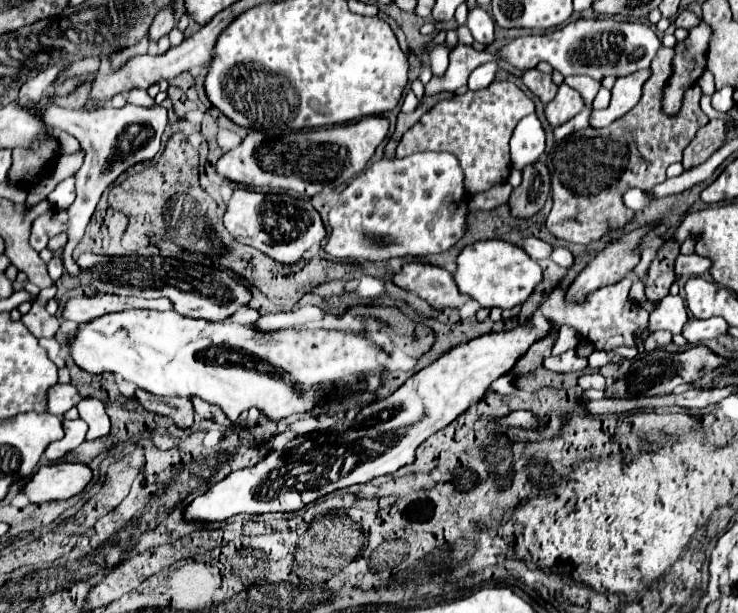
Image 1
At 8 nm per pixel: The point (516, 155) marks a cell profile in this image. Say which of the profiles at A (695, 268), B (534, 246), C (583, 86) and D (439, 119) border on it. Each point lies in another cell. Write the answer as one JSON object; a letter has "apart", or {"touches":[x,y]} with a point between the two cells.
{"A":"apart","B":"apart","C":"apart","D":{"touches":[511,136]}}

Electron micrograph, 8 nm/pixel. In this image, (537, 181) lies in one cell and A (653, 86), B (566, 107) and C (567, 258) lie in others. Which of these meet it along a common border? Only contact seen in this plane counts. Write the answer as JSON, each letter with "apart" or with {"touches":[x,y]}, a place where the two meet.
{"A":{"touches":[549,176]},"B":"apart","C":"apart"}

